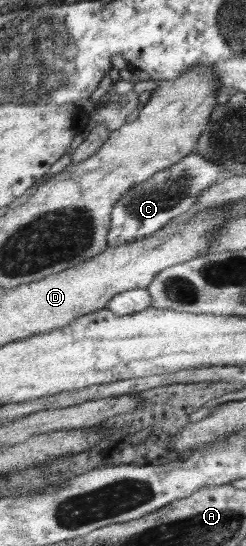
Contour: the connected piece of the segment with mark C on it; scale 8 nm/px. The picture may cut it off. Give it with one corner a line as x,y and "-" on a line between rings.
193,151
176,165
157,172
148,181
137,184
116,202
112,212
112,229
108,236
109,247
121,246
143,236
155,234
157,230
168,226
173,219
184,215
185,211
194,209
197,193
211,183
221,181
223,177
225,174
217,166
217,162

